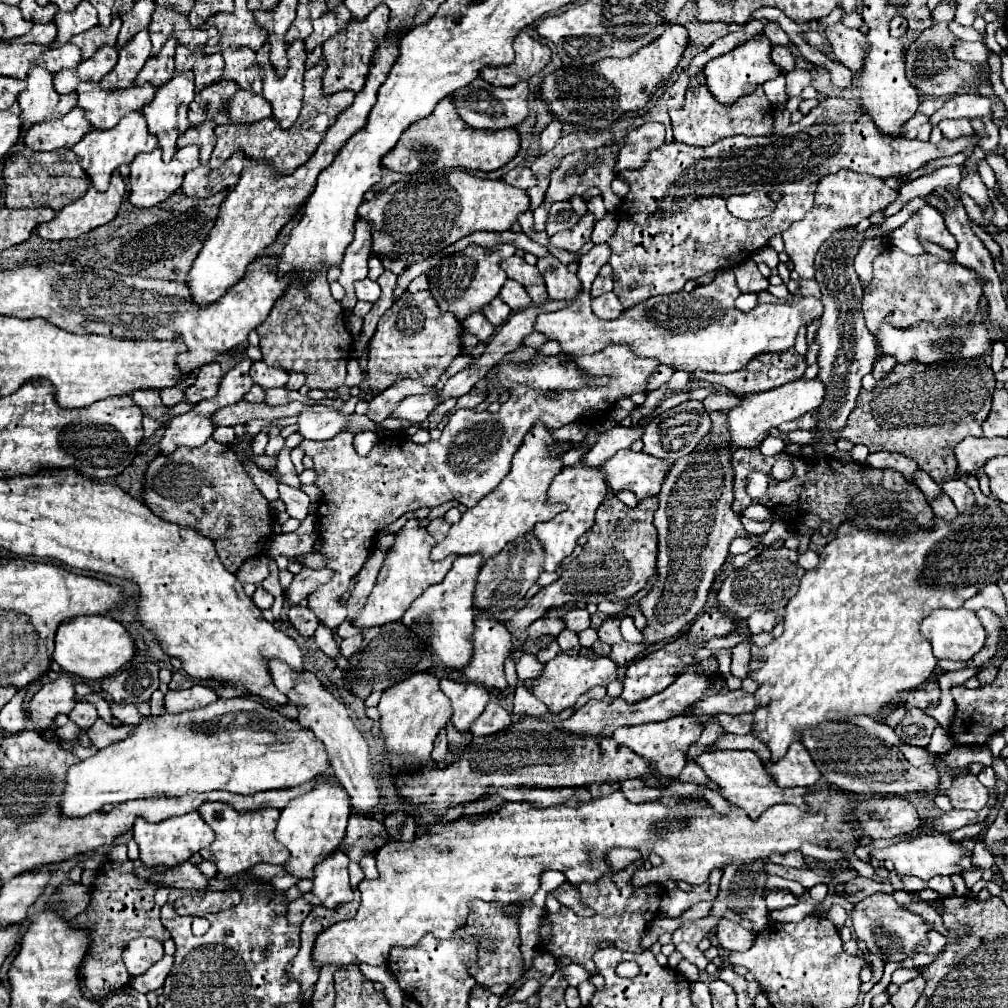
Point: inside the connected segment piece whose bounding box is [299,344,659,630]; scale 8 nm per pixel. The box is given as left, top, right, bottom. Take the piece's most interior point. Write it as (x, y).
(361, 494)

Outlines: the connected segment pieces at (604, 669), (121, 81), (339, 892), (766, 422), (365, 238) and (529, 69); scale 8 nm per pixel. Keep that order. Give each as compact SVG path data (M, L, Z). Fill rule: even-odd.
M561 652L545 664L545 670L541 672L541 676L537 676L533 680L523 680L523 684L535 698L539 698L549 708L549 712L557 714L565 708L571 708L577 702L577 698L583 696L585 692L589 692L591 688L607 686L615 678L617 678L615 662L611 658L603 658L603 656L587 658L587 656L581 656L581 654L579 656L569 656L569 654ZM529 684L533 684L533 686L529 686Z
M143 28L137 32L121 50L117 66L103 78L103 88L123 88L131 86L137 78L139 70L143 68L145 60L151 54L151 40L149 40L149 28Z
M337 850L327 860L323 860L321 866L315 868L311 894L321 900L321 906L327 906L333 910L353 900L347 864L349 864L347 854Z
M795 380L775 390L745 396L737 408L727 412L729 448L757 448L767 438L771 428L777 428L783 422L795 420L805 412L817 410L823 396L825 396L825 390L819 380Z
M357 220L355 224L355 238L347 246L347 254L343 256L341 264L341 276L339 284L345 288L345 298L341 300L343 310L353 310L357 304L355 296L355 282L367 278L367 260L371 256L371 230L363 220Z
M521 30L515 38L515 60L507 66L483 68L481 78L491 82L493 86L511 86L519 80L529 80L535 76L551 58L549 46L533 40L525 30Z

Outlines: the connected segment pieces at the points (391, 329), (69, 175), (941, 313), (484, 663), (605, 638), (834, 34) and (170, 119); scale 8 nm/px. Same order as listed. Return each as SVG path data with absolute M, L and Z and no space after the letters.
M417 292L417 294L407 294L399 298L387 314L377 324L377 332L371 338L369 344L369 364L367 364L367 386L379 394L385 388L389 388L395 380L397 374L403 374L413 380L421 380L425 386L435 386L441 374L447 370L447 366L461 354L461 322L453 314L443 314L439 306L435 306L435 300L431 294Z
M23 148L5 160L5 206L9 208L39 208L49 206L61 210L63 206L79 200L91 186L89 176L81 168L81 160L71 148L51 152L31 152Z
M893 244L875 258L873 270L871 286L863 294L863 314L871 334L875 334L879 322L893 326L911 326L923 318L931 318L931 322L943 322L947 318L953 322L971 322L985 284L975 270L955 260L941 260L928 253L916 257L903 254Z
M477 616L475 620L475 658L467 664L467 670L463 674L485 688L491 690L505 690L505 674L503 674L503 662L507 654L513 648L511 634L505 630L503 622L497 618L483 618Z
M607 620L605 624L601 624L601 628L599 628L599 640L601 640L601 642L607 642L607 644L621 642L619 620Z
M835 22L827 26L825 34L837 62L847 66L851 72L859 72L863 68L863 46L867 46L865 34L847 28L843 22Z
M175 70L171 82L165 82L163 86L159 86L157 92L155 92L155 98L147 106L143 106L143 110L141 110L145 120L147 120L149 132L153 136L157 136L157 140L159 140L165 162L169 162L173 158L173 154L177 150L175 142L183 134L183 130L187 130L187 124L189 124L187 106L189 106L193 96L195 96L195 84L191 82L191 70L189 72L177 72Z

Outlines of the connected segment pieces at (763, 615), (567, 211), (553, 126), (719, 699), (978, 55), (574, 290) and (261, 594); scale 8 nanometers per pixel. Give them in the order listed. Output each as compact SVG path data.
M755 612L747 618L747 628L749 634L761 634L761 632L771 632L775 626L775 612Z
M555 202L549 210L549 218L547 218L547 234L553 236L555 232L561 230L569 230L579 222L579 216L573 212L569 202Z
M553 120L543 132L541 132L541 146L539 146L539 156L547 154L553 150L555 142L561 138L561 122L559 120Z
M727 690L727 692L717 692L717 694L707 696L705 700L695 702L683 714L703 718L703 716L715 716L715 714L725 712L725 714L737 716L743 712L753 712L753 708L755 708L755 696L753 694L747 694L743 690L733 690L733 692Z
M957 40L955 42L955 56L959 60L965 62L977 62L977 64L987 64L991 50L987 50L987 46L983 42L963 42Z
M555 256L539 258L537 268L545 278L547 294L549 294L551 300L571 302L571 300L575 300L579 296L581 280L573 272L569 272L567 266L561 264Z
M257 588L257 592L253 594L253 602L257 604L257 608L259 610L267 610L267 608L271 608L273 606L273 596L267 592L267 590L263 590L263 588Z

